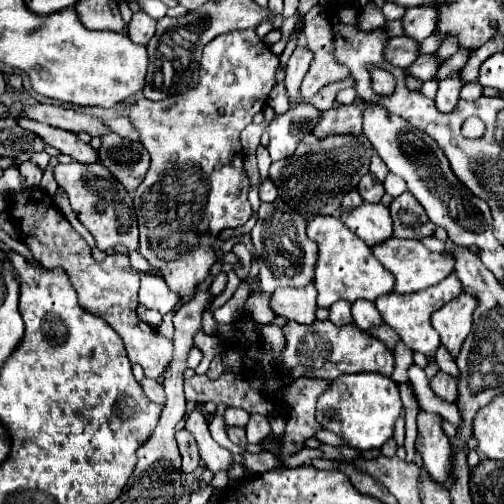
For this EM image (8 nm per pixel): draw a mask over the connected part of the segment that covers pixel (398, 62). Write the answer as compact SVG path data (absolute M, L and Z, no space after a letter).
M405 35L403 37L391 37L391 39L387 39L385 49L383 49L385 61L395 65L395 67L405 69L419 57L417 47L419 47L419 43L413 43L413 39L405 39Z

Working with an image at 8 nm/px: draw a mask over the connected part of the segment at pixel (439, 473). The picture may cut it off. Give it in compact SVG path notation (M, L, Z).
M419 411L417 415L417 453L423 459L423 465L429 477L437 483L445 483L445 475L449 475L449 459L451 447L449 437L441 429L441 417L435 413Z

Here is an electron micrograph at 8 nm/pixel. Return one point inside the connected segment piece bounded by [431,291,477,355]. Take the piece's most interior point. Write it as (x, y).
(453, 321)

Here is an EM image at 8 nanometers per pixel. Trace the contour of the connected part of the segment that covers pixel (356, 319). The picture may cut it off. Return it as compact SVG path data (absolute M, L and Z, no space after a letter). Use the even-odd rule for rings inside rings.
M365 299L355 301L351 305L351 313L353 313L353 323L363 331L369 331L371 327L379 327L383 323L381 315L377 315L373 307L373 301L365 301Z

